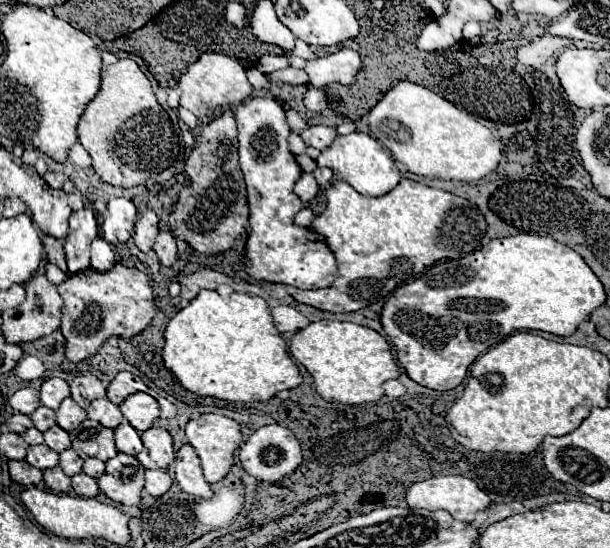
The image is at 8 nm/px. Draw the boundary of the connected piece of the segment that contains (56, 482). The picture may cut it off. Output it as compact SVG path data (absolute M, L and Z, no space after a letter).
M59 466L45 470L45 484L55 492L69 492L71 490L71 478L65 476Z

